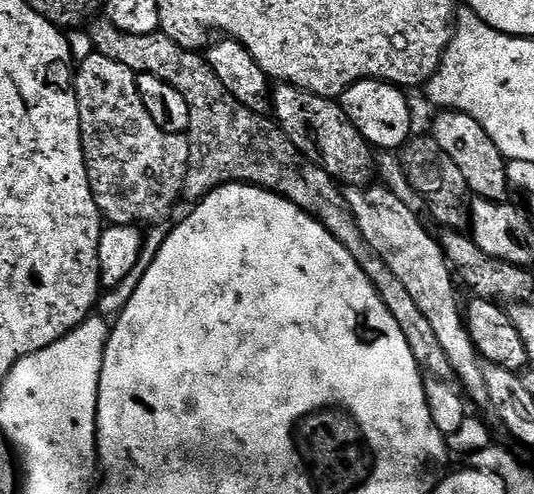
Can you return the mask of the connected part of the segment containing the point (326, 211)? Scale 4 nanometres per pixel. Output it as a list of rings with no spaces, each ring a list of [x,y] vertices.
[[[104,16],[98,17],[88,27],[88,30],[90,36],[93,37],[92,49],[96,53],[111,56],[111,60],[115,60],[119,64],[127,64],[127,68],[131,68],[136,75],[150,74],[151,76],[159,76],[159,80],[167,80],[167,84],[171,84],[171,88],[175,88],[175,92],[181,93],[183,100],[187,100],[191,120],[187,131],[189,167],[183,191],[186,199],[189,197],[193,198],[192,200],[200,200],[206,198],[212,190],[219,189],[220,186],[229,186],[232,182],[244,182],[247,186],[258,186],[260,190],[270,190],[272,194],[278,194],[291,200],[291,204],[295,204],[303,212],[310,214],[319,224],[323,224],[323,228],[327,228],[327,232],[331,232],[331,236],[335,236],[335,240],[339,240],[339,244],[343,244],[343,248],[347,248],[347,252],[351,252],[351,256],[355,256],[359,268],[363,268],[363,272],[367,272],[371,284],[375,284],[375,292],[379,292],[383,304],[387,304],[387,312],[391,312],[391,316],[395,316],[395,324],[399,324],[399,329],[403,331],[403,336],[411,348],[411,356],[415,356],[417,365],[421,367],[422,371],[437,380],[449,380],[454,377],[451,361],[447,360],[447,352],[443,352],[442,346],[439,345],[439,340],[436,338],[431,324],[427,321],[427,316],[423,316],[423,311],[415,305],[415,300],[411,300],[411,295],[407,293],[407,287],[396,278],[395,272],[391,272],[391,268],[387,268],[387,264],[383,264],[383,260],[375,252],[375,248],[371,248],[371,244],[367,244],[367,240],[363,240],[363,232],[359,232],[359,224],[355,224],[355,216],[347,204],[342,187],[326,170],[319,168],[311,160],[307,160],[307,156],[303,156],[303,152],[299,152],[299,148],[295,148],[295,144],[291,144],[291,140],[287,140],[287,136],[272,117],[253,113],[246,108],[239,100],[231,96],[230,92],[227,92],[227,88],[223,88],[219,76],[215,76],[208,61],[198,51],[183,49],[179,44],[175,44],[175,40],[171,40],[165,34],[158,32],[147,36],[135,36],[127,32],[119,32],[119,28],[115,28],[115,24],[111,24],[109,19]]]

